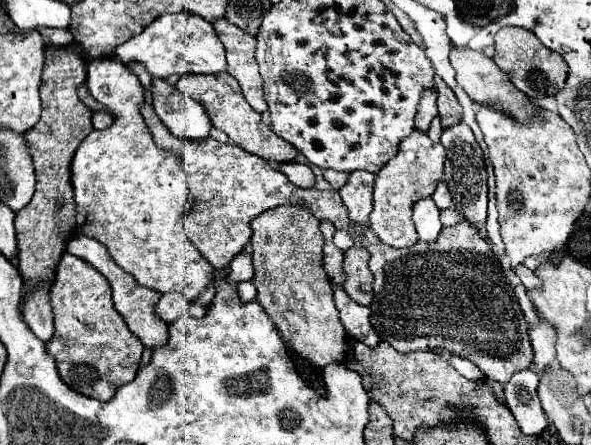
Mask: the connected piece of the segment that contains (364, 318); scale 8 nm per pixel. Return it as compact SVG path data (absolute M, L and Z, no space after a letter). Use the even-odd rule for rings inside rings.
M332 286L334 290L334 302L336 302L336 308L340 312L340 320L346 328L346 334L368 344L368 346L376 346L380 342L378 334L374 332L372 328L372 322L370 322L370 316L372 316L372 310L366 308L366 306L360 306L356 304L346 292L342 286Z

